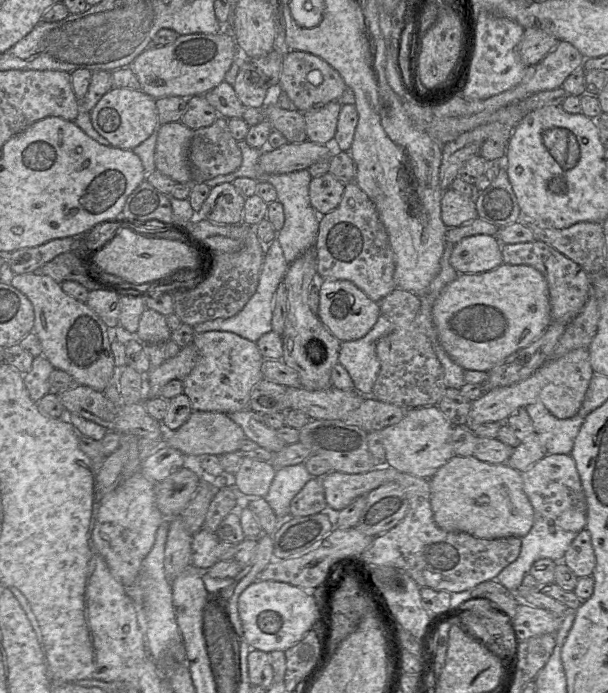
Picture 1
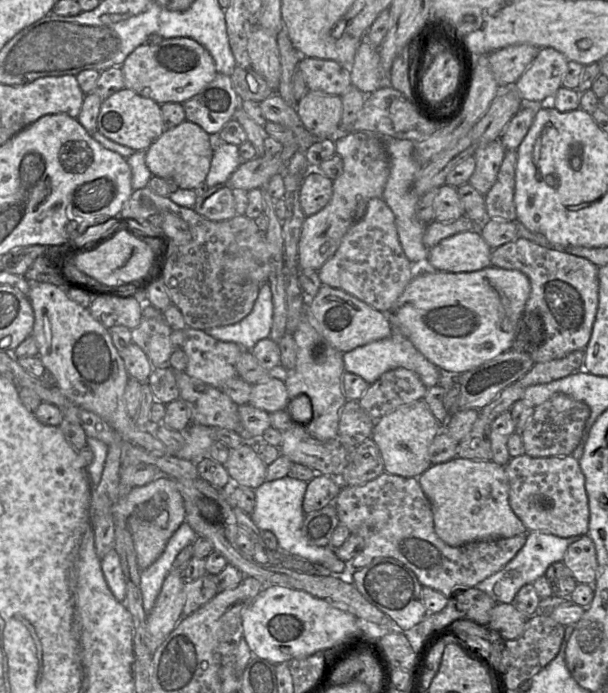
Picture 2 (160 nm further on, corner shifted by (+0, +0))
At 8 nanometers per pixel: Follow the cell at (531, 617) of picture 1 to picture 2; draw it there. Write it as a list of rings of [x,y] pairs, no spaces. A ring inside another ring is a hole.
[[[497,603],[491,611],[488,626],[497,631],[503,640],[515,640],[523,634],[528,618],[530,617],[525,617],[512,603]]]

